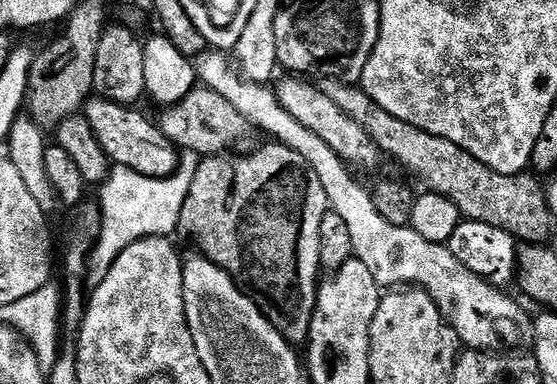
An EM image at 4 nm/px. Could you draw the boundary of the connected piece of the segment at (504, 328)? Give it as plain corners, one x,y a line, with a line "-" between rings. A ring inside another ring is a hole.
210,53
201,60
200,66
197,68
196,75
201,84
204,84
210,90
220,93
226,101
231,101
236,106
238,112
241,113
253,126
258,126
270,133
270,137
277,142
285,144
286,147
292,149
296,153
300,153
303,162
307,164
309,170
318,177
318,181
326,193
329,205
333,212
336,212
350,230
350,237
353,245
353,256
364,262
369,271
372,273
372,279
376,281
379,288
396,289
399,287
412,286
423,289
436,300
440,305
446,305
450,301
450,311
448,307
448,317
450,324
459,337
459,342
467,349
473,351
485,351
495,353
508,353
516,351
518,347
529,342
530,336
533,336
533,318
528,315
521,305
514,301
505,290
495,287
489,283
486,278
478,276
472,270
463,265
449,249
447,244
440,244
425,240
414,227
409,226
393,226
388,223
375,207
372,194
368,189
364,189
351,174
353,172
349,166
341,160
323,138
320,138
297,121
279,101
277,94
265,84
247,81
236,69
229,63
227,56
222,53

